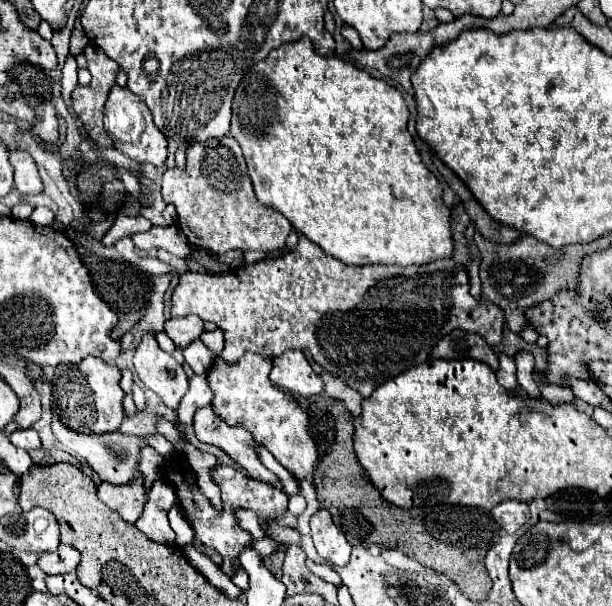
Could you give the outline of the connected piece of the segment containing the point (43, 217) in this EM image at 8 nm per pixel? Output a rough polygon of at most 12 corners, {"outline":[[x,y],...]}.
{"outline":[[38,206],[38,214],[32,214],[34,224],[54,222],[54,214],[48,208]]}

